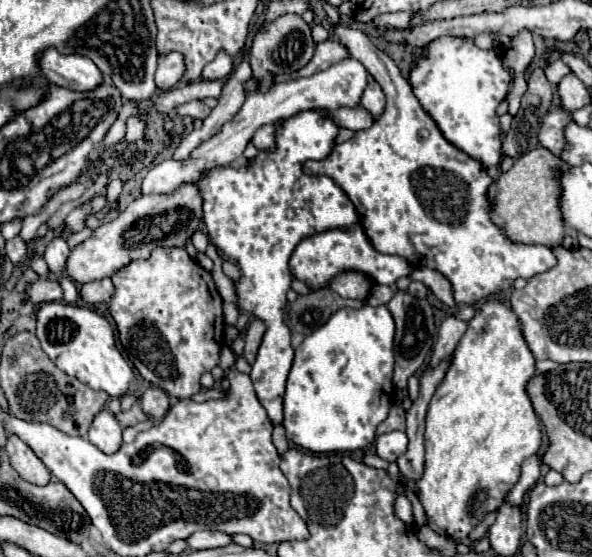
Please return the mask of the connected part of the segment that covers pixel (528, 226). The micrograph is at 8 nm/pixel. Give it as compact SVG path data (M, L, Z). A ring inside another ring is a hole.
M536 147L534 151L516 159L510 171L500 173L500 177L490 185L490 219L496 223L512 243L526 245L546 245L560 247L564 239L564 221L560 217L560 181L556 177L560 161L552 157L546 149Z

